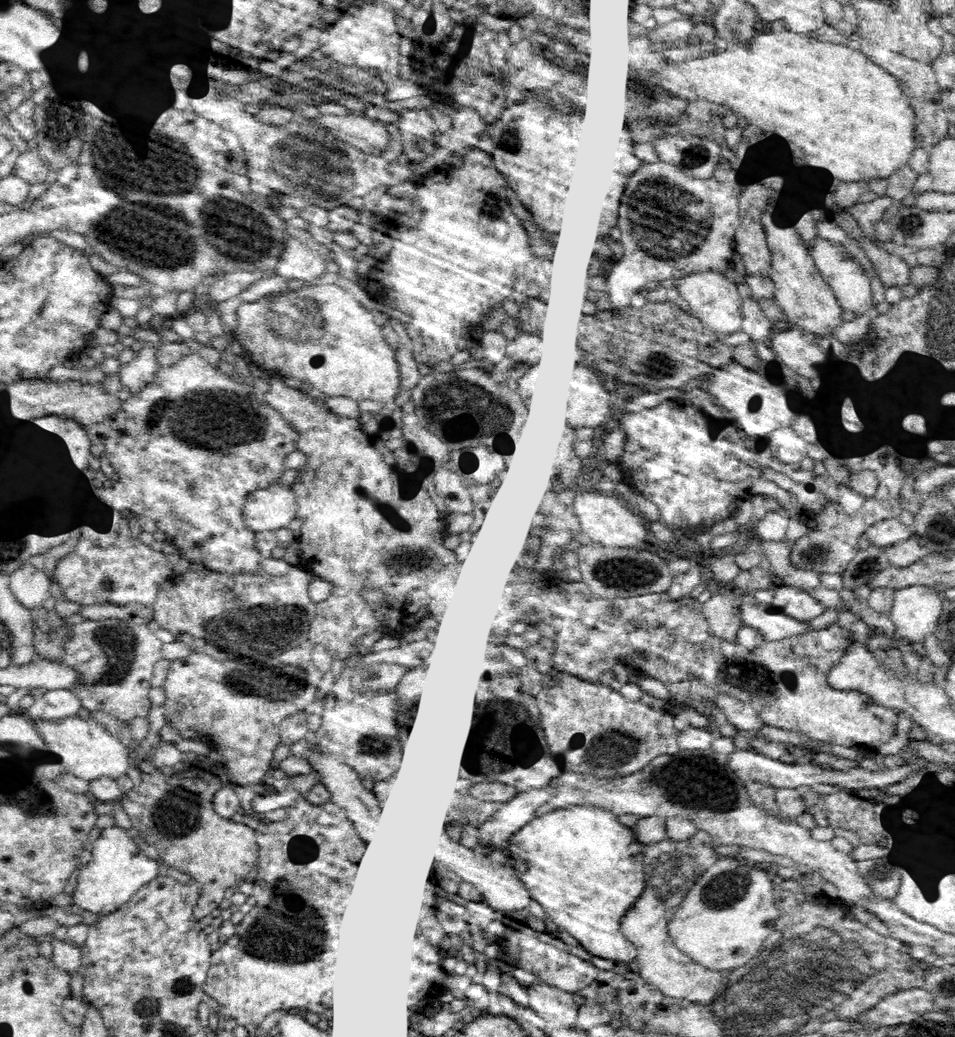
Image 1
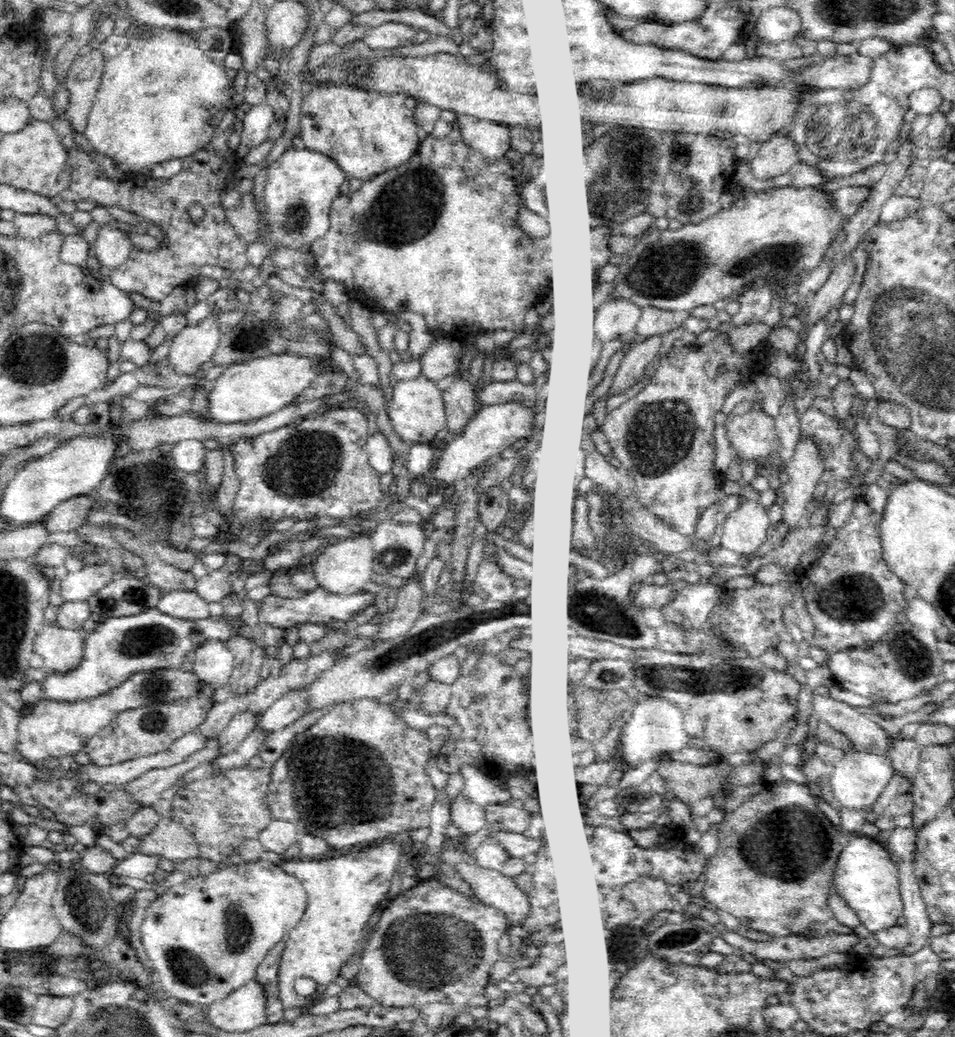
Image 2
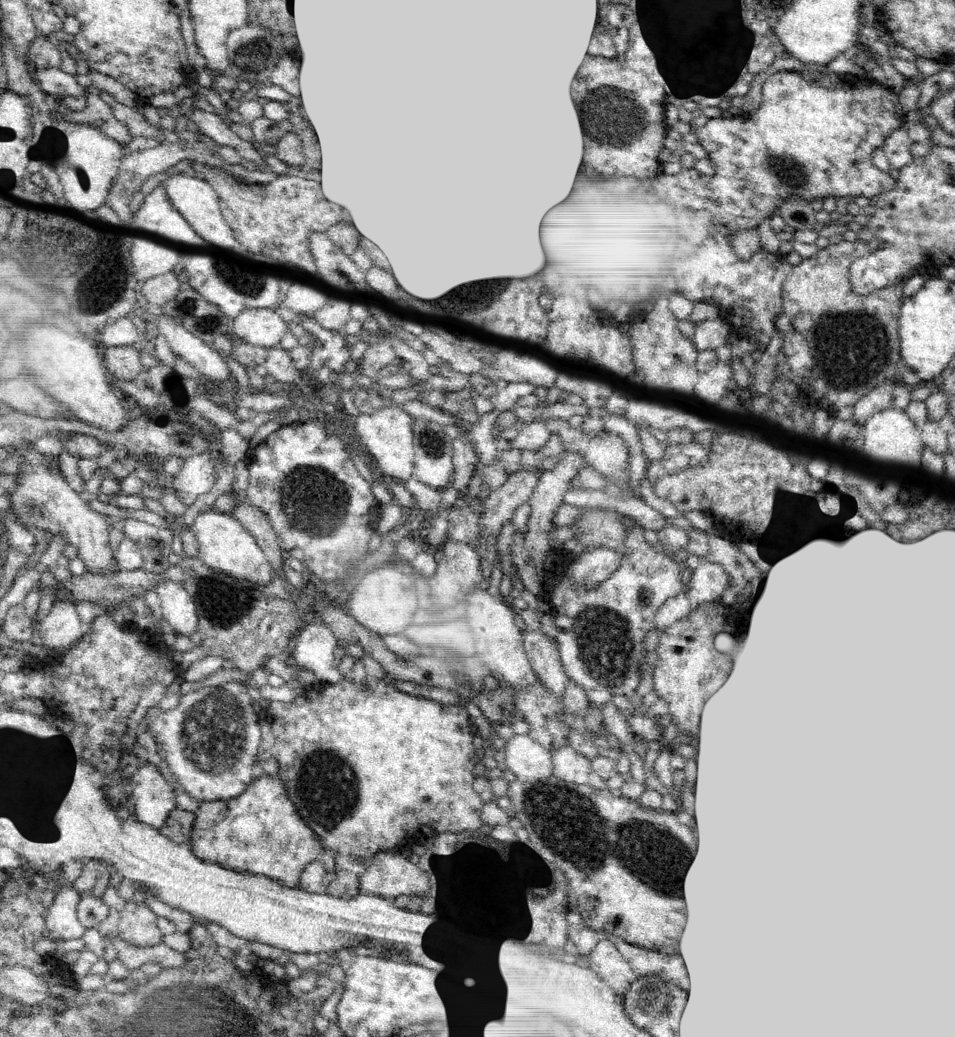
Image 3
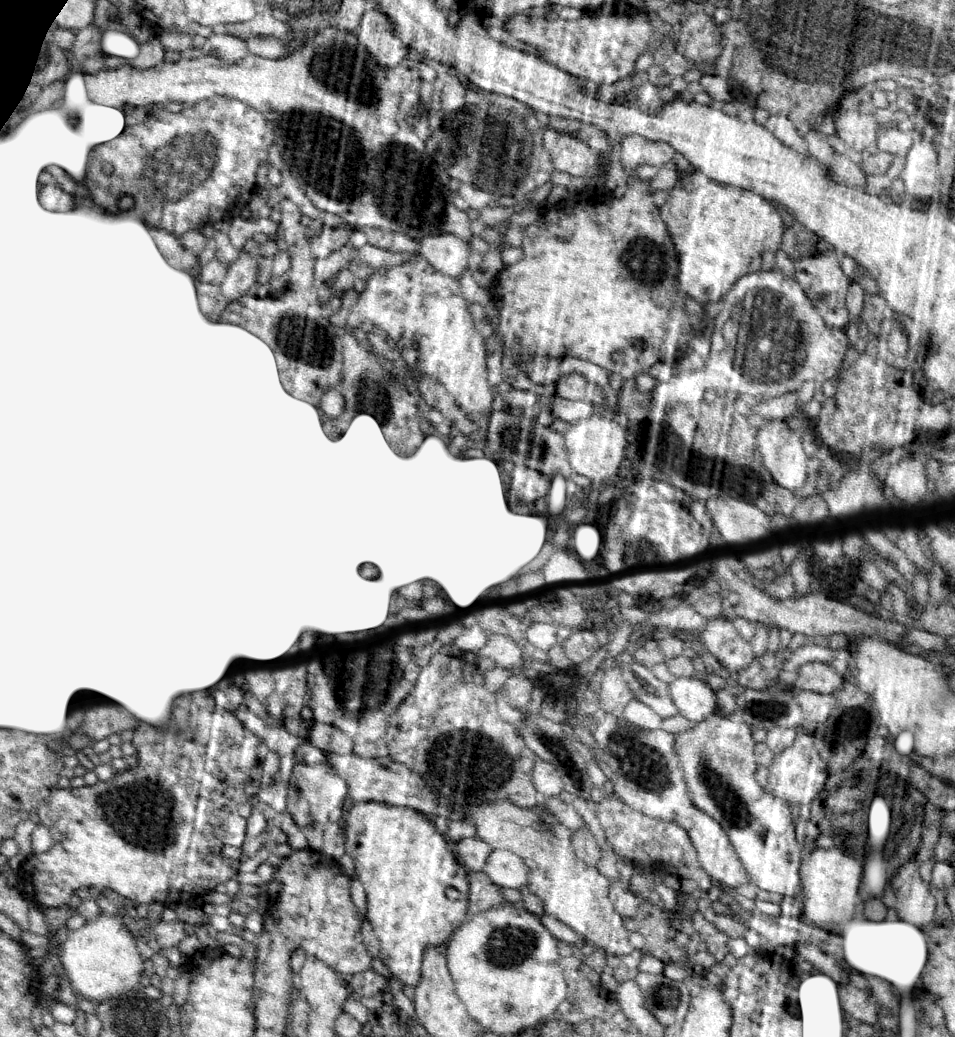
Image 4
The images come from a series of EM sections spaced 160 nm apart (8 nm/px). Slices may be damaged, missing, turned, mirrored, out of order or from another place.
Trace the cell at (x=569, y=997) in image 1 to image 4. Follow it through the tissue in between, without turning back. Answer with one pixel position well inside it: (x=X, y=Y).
(x=322, y=990)

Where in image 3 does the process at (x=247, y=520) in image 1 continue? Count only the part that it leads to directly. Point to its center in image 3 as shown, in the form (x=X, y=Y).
(x=706, y=581)

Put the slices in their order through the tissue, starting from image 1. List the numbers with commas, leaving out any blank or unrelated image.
1, 4, 3, 2

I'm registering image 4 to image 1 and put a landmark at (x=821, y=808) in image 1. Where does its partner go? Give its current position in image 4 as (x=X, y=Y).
(x=641, y=906)

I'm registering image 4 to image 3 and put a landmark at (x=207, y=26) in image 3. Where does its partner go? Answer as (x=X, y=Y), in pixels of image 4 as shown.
(x=702, y=1035)

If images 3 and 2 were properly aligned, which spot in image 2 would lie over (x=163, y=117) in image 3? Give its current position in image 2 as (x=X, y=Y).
(x=13, y=792)

